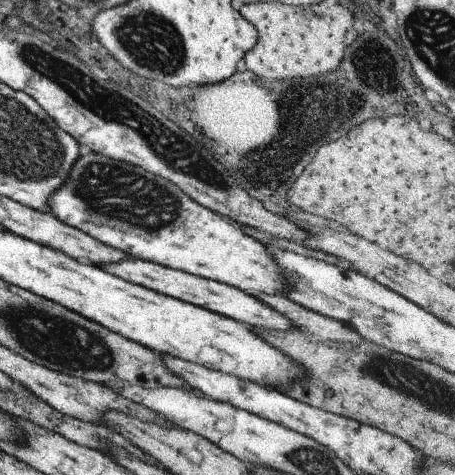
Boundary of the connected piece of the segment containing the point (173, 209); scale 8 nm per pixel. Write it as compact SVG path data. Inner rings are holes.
M89 153L73 163L65 182L48 198L48 207L56 219L75 227L104 245L112 246L127 256L157 263L192 275L231 285L252 294L281 295L284 276L269 254L269 248L247 236L240 225L193 202L172 182L106 156Z

